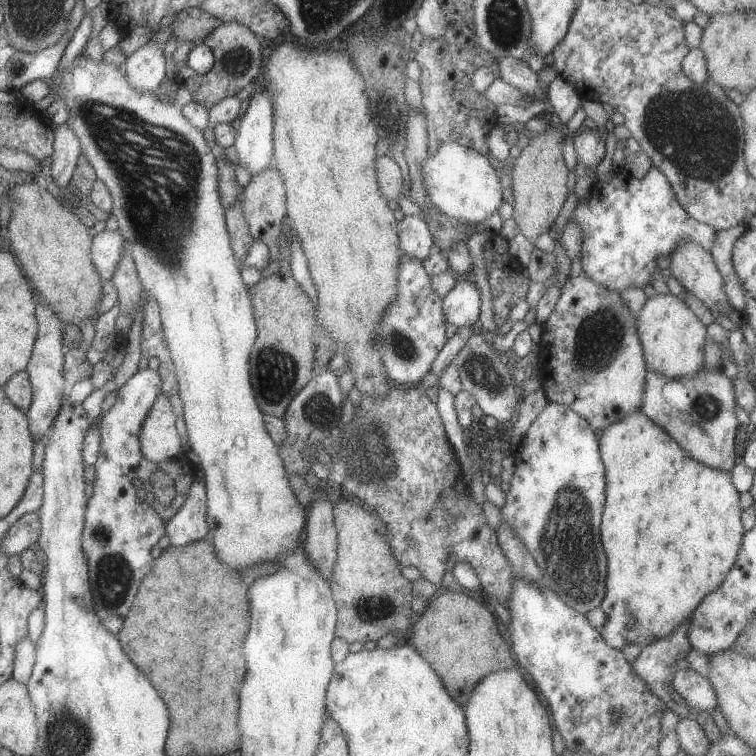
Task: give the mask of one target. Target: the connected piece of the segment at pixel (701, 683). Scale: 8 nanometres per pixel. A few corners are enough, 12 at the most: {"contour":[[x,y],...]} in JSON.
{"contour":[[680,669],[676,692],[691,710],[712,714],[719,708],[708,678]]}

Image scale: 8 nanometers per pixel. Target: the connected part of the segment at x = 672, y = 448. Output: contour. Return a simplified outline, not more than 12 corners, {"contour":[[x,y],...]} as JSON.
{"contour":[[642,411],[604,429],[599,632],[690,622],[744,533],[731,473]]}

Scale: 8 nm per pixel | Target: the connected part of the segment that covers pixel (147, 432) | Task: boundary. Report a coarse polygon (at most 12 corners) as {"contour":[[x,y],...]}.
{"contour":[[160,393],[139,434],[154,464],[182,456],[170,399]]}

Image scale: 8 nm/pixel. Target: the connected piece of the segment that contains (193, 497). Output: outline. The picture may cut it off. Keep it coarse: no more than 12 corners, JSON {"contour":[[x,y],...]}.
{"contour":[[196,478],[167,522],[171,546],[208,539],[207,490]]}

